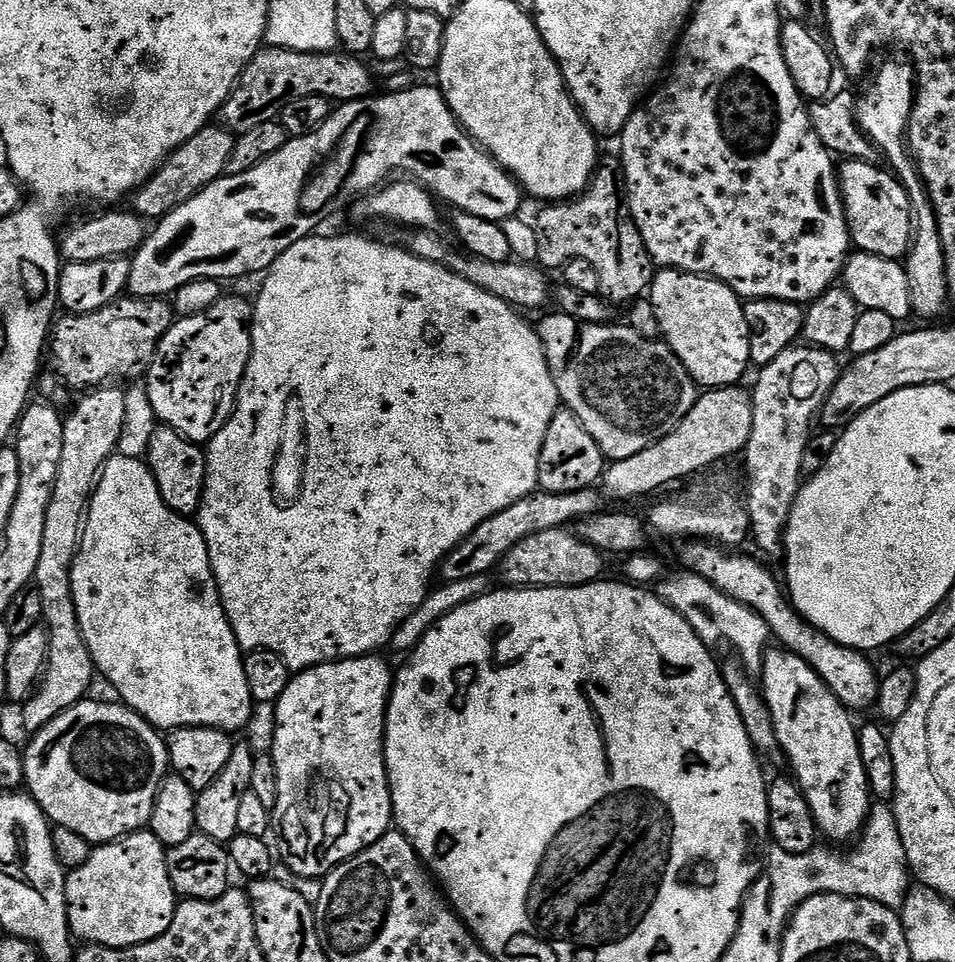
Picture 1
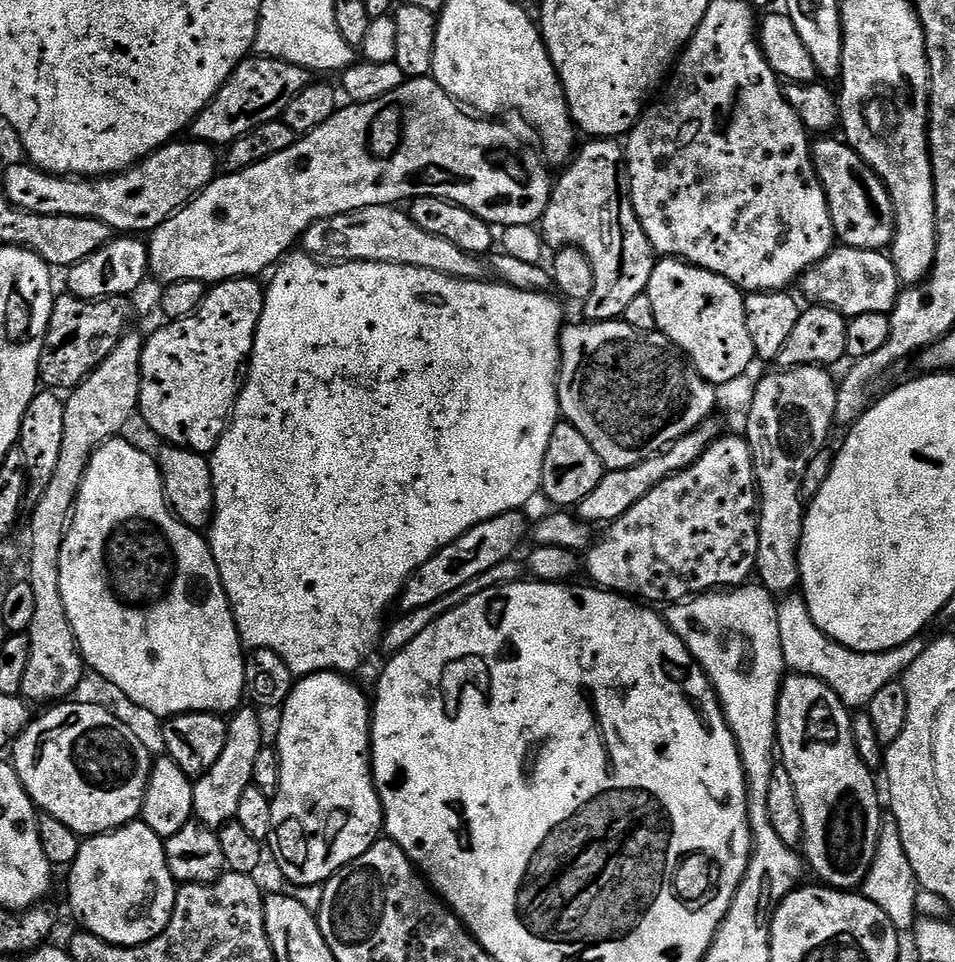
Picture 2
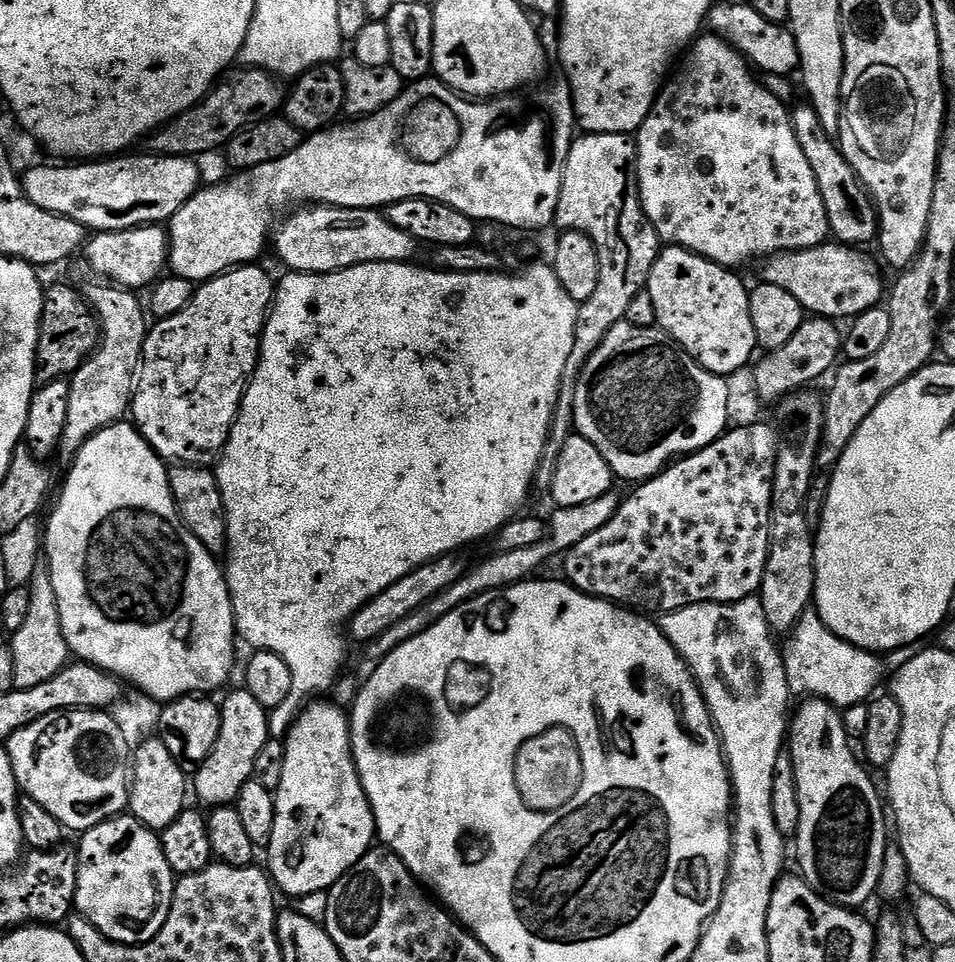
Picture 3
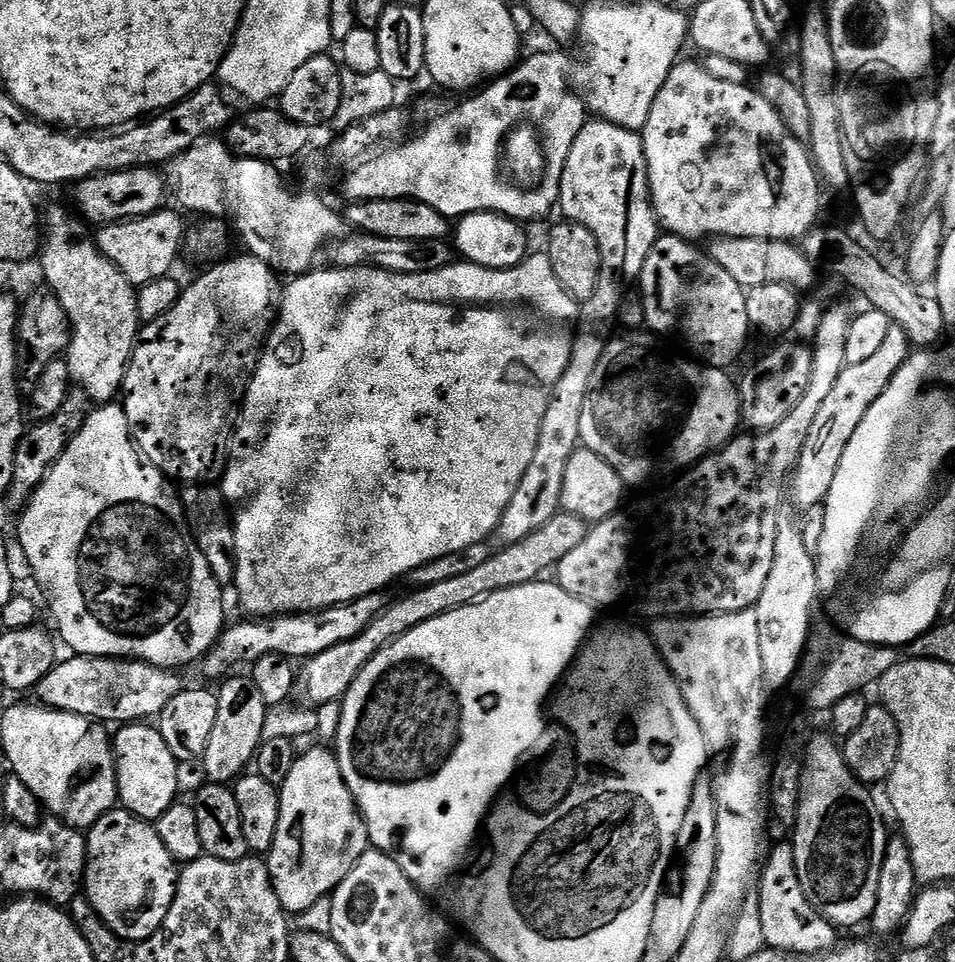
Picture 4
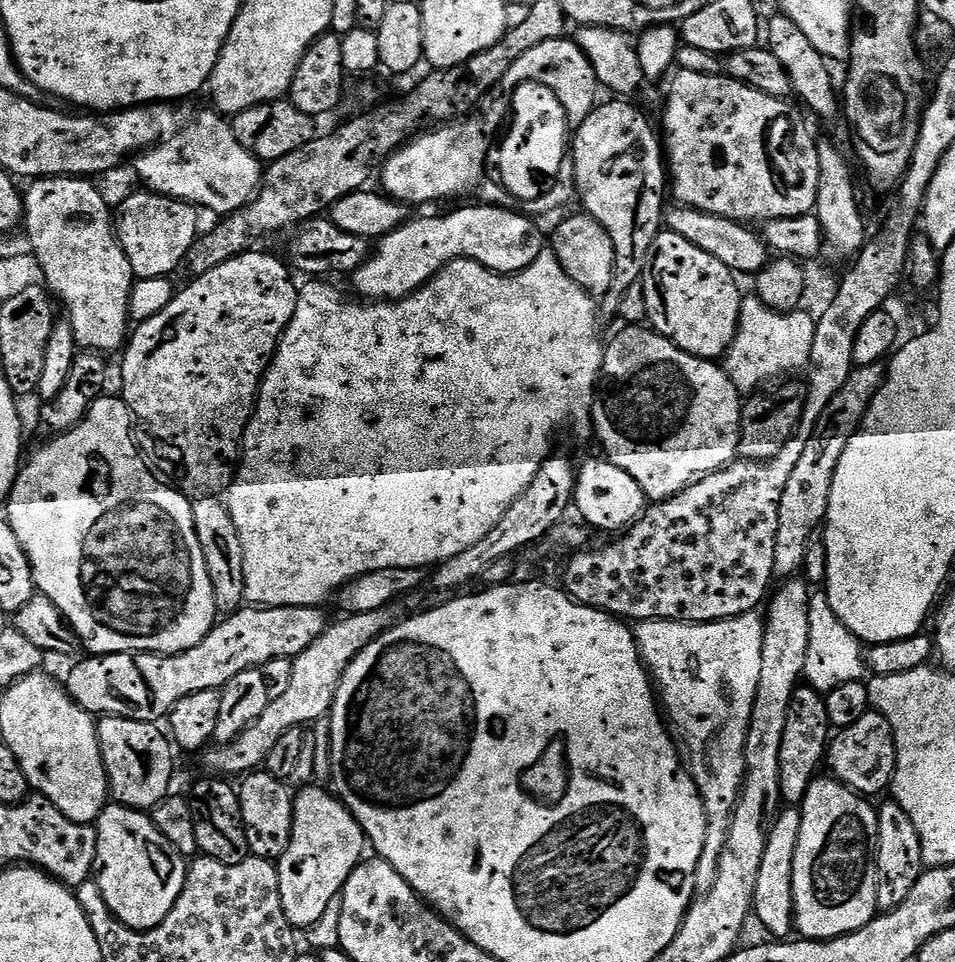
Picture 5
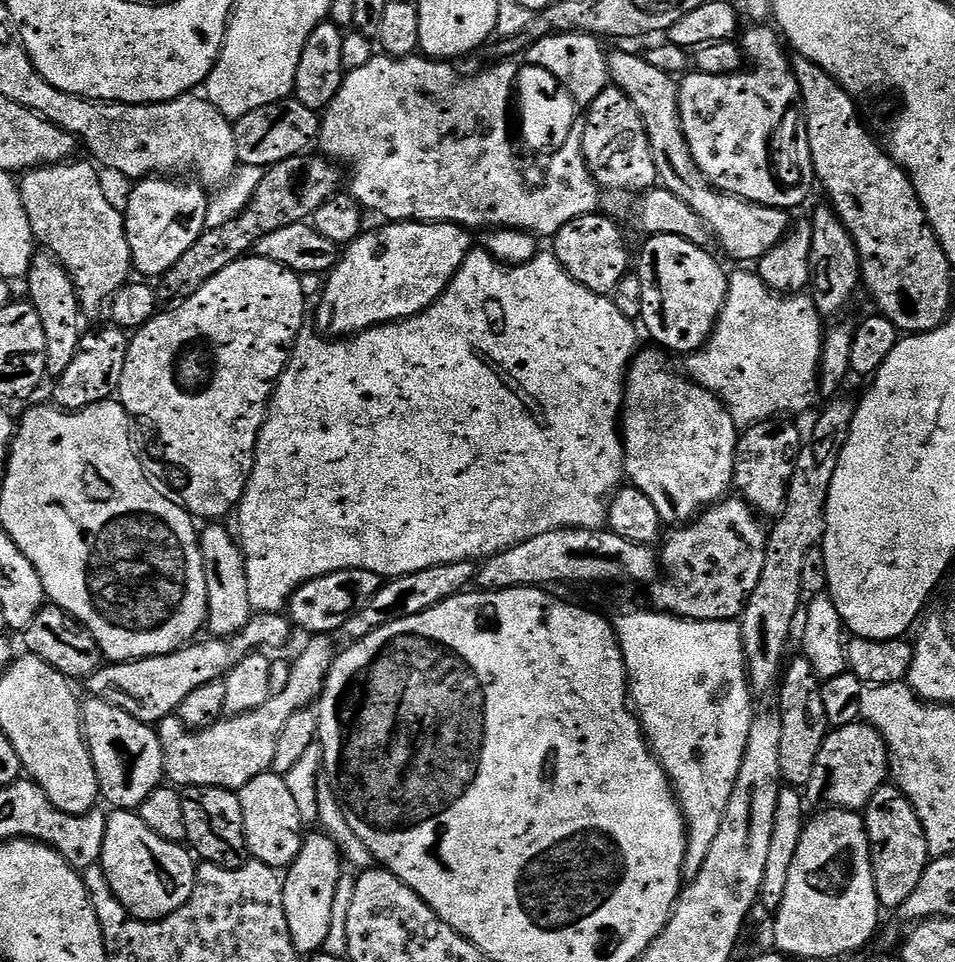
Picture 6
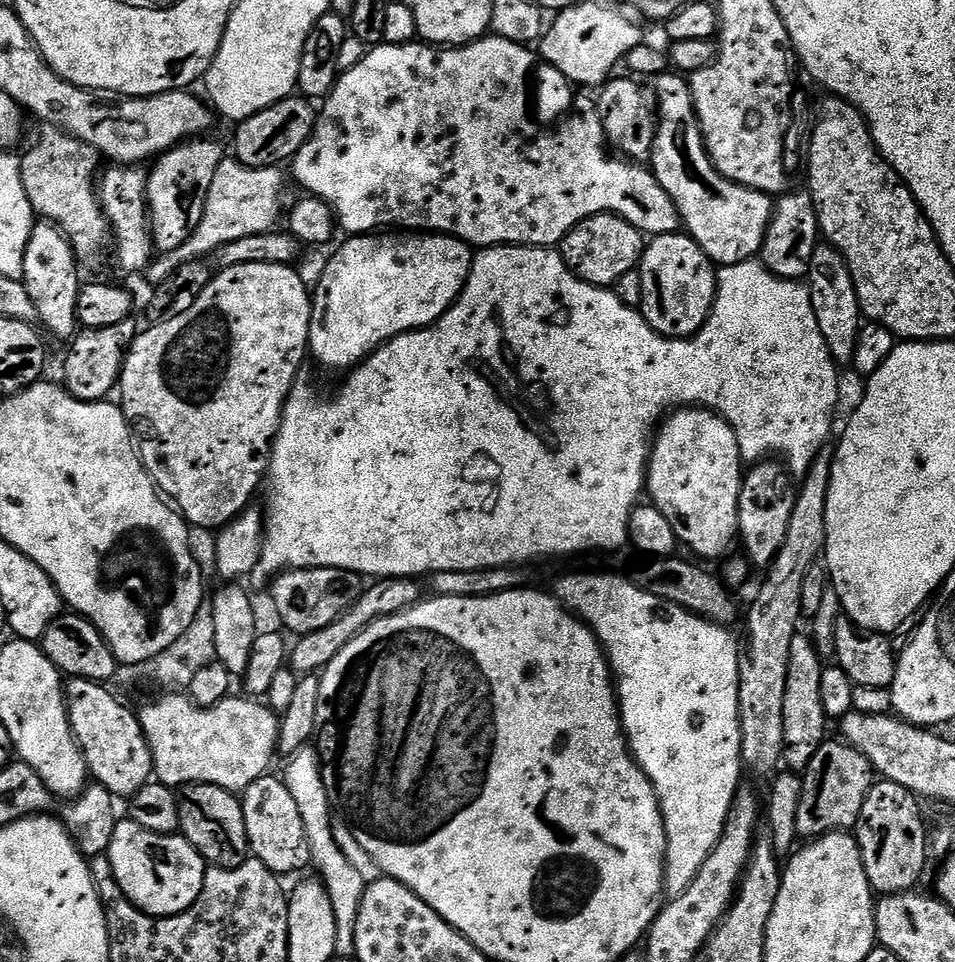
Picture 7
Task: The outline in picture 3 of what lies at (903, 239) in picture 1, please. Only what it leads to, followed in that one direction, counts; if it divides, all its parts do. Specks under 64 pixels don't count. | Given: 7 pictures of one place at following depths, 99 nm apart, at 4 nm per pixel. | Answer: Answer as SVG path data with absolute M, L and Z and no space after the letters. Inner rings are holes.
M810 106L803 107L791 109L792 125L798 138L798 146L802 146L802 154L806 154L810 170L814 170L814 178L818 182L818 190L826 206L829 233L845 246L864 246L860 244L868 244L871 240L873 243L878 236L878 221L868 191L848 165L848 159L841 154L833 137L820 127L816 111Z

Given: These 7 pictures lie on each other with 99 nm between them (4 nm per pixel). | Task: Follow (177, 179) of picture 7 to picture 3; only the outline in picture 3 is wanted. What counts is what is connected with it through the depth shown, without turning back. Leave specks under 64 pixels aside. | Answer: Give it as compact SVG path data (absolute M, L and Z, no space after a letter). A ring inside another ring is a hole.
M154 224L121 232L98 232L87 241L82 256L100 275L97 277L129 290L147 289L161 279L163 268L168 264L168 234L163 227Z

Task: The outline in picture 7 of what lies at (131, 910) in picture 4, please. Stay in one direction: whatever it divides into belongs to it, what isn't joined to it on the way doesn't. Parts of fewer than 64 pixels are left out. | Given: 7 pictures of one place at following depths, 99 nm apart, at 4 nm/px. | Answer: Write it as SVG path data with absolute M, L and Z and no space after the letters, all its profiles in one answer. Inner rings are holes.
M127 818L117 823L106 855L126 898L149 916L177 916L195 902L204 885L206 862L188 840L179 834L154 834Z

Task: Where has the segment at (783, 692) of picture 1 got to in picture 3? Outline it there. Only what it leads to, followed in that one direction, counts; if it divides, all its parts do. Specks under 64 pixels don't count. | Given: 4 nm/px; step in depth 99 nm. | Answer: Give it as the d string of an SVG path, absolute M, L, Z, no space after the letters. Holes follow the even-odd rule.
M817 698L805 699L801 704L804 705L797 712L795 709L790 720L790 755L800 807L800 825L794 837L796 856L800 859L798 872L814 891L831 904L860 910L872 895L877 895L880 887L884 855L890 846L890 824L884 821L886 804L881 789L879 792L875 782L868 777L869 769L862 763L857 749L855 752L848 745L850 733L844 725L841 709Z

